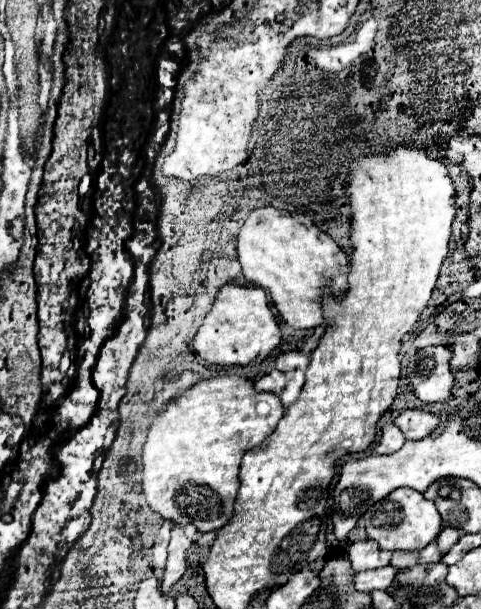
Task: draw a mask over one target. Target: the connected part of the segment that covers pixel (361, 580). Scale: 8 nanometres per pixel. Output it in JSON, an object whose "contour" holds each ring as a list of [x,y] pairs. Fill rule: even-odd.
{"contour":[[[383,566],[381,570],[367,570],[355,574],[355,588],[361,592],[373,592],[373,590],[387,590],[395,576],[393,566]]]}

